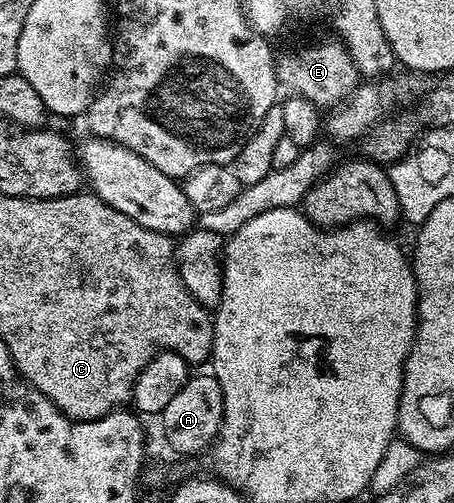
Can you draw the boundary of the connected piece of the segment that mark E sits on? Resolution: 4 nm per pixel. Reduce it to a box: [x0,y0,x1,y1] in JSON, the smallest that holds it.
[274,37,360,109]

